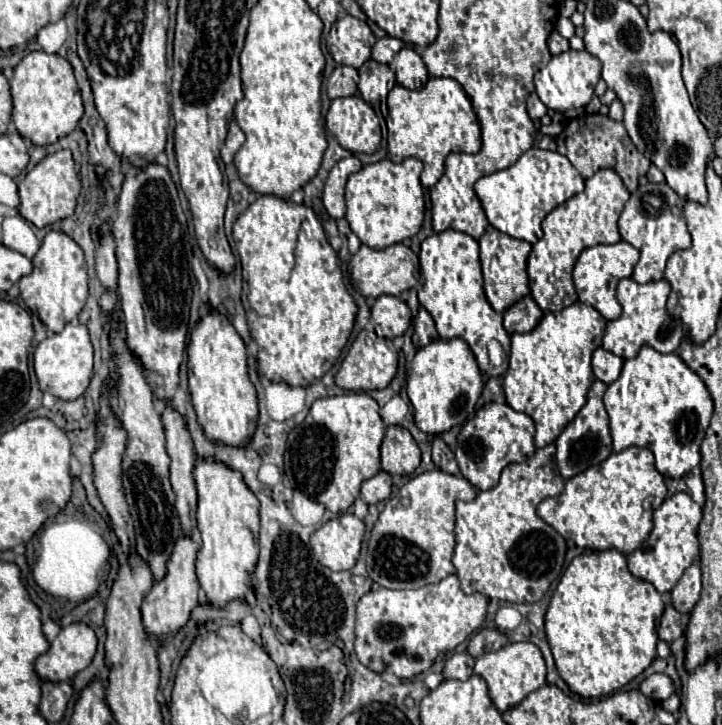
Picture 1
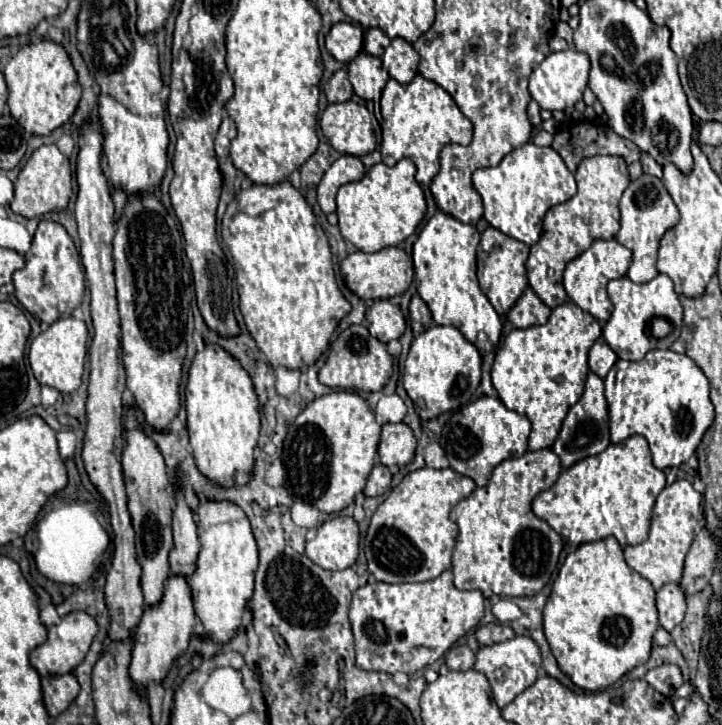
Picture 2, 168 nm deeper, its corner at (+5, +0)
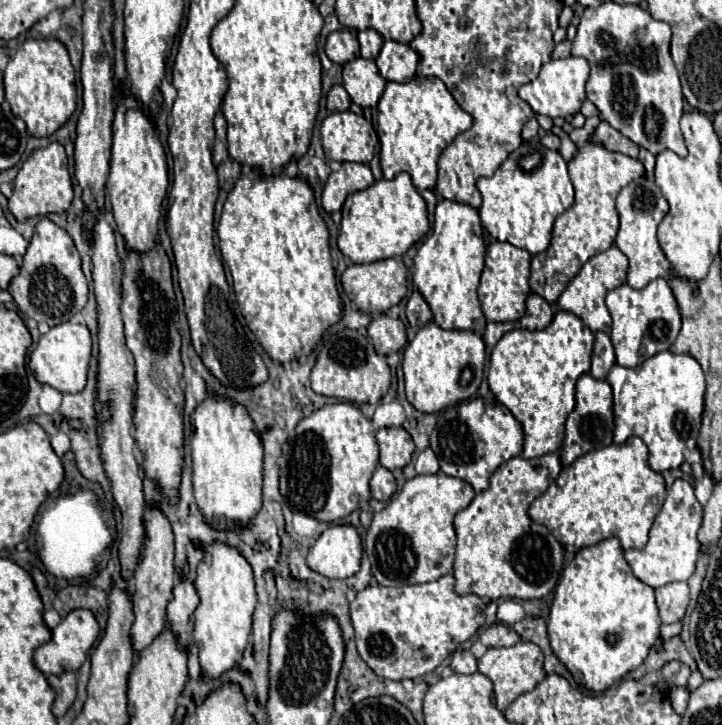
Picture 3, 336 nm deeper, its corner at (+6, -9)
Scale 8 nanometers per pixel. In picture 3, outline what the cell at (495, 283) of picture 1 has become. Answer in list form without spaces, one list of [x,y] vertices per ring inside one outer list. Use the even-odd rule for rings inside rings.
[[[492,241],[486,247],[486,259],[484,259],[484,271],[480,277],[478,297],[488,321],[518,321],[524,315],[524,309],[526,309],[524,303],[530,293],[530,287],[528,287],[530,259],[532,257],[528,251],[518,249],[510,243]]]

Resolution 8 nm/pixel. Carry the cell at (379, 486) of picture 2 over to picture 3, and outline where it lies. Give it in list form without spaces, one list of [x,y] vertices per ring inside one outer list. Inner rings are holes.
[[[378,467],[370,479],[370,491],[376,501],[388,501],[392,493],[396,491],[396,481],[394,481],[392,471]]]

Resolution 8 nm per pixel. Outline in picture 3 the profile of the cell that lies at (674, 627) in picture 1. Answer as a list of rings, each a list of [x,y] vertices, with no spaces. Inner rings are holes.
[[[668,583],[664,587],[658,587],[656,605],[660,611],[662,623],[680,621],[688,607],[688,585],[686,583]]]

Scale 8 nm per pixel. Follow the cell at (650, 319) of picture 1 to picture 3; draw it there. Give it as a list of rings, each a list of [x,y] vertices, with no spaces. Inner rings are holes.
[[[656,279],[644,289],[636,291],[630,285],[620,285],[606,295],[606,305],[612,315],[610,339],[616,353],[616,363],[622,367],[636,367],[652,355],[672,347],[680,333],[680,309],[666,279]]]

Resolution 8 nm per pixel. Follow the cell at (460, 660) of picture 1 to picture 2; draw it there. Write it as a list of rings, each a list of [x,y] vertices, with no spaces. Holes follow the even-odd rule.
[[[467,644],[455,646],[445,654],[445,664],[449,670],[471,670],[475,664],[475,654]]]

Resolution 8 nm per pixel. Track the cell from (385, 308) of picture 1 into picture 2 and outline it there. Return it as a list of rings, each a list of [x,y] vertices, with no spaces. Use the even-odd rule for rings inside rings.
[[[377,300],[369,310],[367,310],[367,322],[369,322],[369,332],[371,336],[377,336],[381,342],[397,340],[405,332],[405,318],[399,306],[391,304],[389,300]]]

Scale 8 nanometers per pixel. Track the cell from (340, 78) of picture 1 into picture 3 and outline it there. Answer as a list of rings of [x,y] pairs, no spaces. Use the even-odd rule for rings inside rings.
[[[334,85],[330,91],[328,91],[328,97],[326,97],[326,107],[328,111],[336,113],[336,111],[348,111],[350,107],[350,97],[346,93],[346,89],[342,85]]]

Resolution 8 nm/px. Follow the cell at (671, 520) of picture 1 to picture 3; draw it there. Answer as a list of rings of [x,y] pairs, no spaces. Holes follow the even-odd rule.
[[[676,479],[668,489],[668,497],[662,505],[662,511],[656,515],[654,525],[650,529],[650,541],[644,549],[628,549],[624,557],[632,569],[632,573],[650,587],[662,587],[674,581],[688,581],[688,577],[696,569],[696,561],[700,555],[700,543],[696,533],[702,523],[702,505],[698,503],[694,489],[688,481]]]

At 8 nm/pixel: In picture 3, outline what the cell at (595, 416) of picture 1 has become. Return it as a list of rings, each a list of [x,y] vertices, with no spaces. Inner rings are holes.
[[[580,375],[576,383],[576,407],[566,419],[566,433],[560,449],[560,461],[562,465],[570,465],[576,461],[576,457],[582,457],[584,453],[608,447],[612,443],[612,431],[614,431],[614,419],[612,419],[612,389],[606,381],[594,379],[592,375]]]

